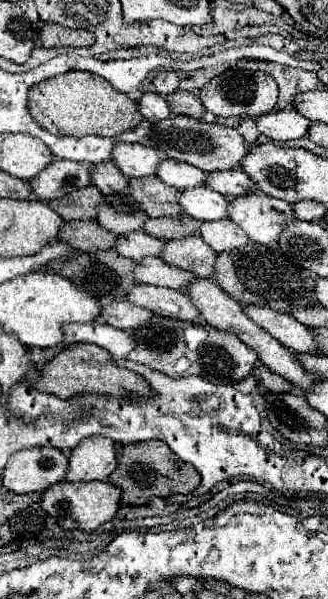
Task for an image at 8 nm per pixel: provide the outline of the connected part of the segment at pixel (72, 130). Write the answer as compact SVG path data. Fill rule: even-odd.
M70 71L32 87L28 95L28 109L36 123L42 125L46 131L50 131L52 135L68 137L114 137L134 129L138 123L144 121L144 117L140 117L136 101L128 99L126 93L114 89L100 75L88 71Z

